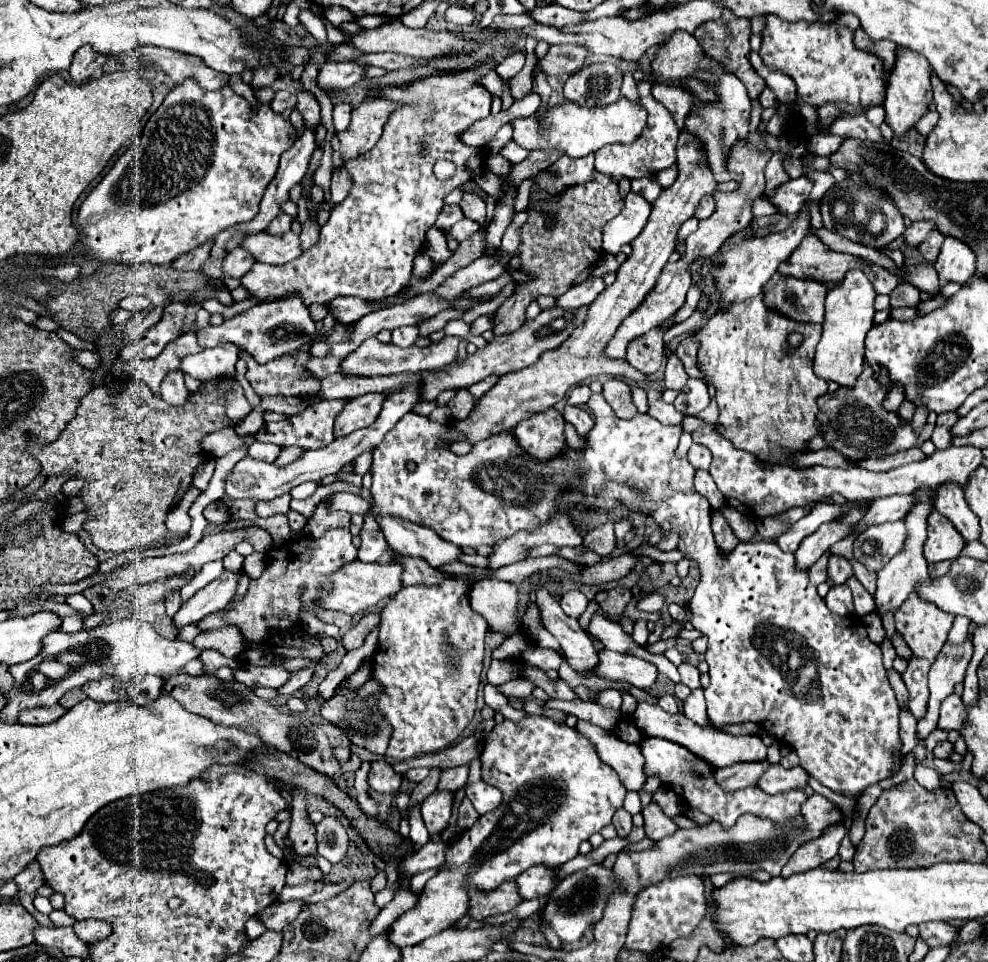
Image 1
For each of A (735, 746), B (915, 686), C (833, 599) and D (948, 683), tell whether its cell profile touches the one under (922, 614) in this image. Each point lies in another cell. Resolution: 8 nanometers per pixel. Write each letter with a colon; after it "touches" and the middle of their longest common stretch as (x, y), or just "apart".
A: apart
B: touches (922, 657)
C: apart
D: touches (939, 652)

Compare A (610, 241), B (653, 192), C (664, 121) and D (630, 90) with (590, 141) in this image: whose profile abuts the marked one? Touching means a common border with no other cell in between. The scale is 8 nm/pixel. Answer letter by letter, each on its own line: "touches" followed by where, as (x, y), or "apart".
A: apart
B: apart
C: touches (637, 138)
D: touches (630, 99)

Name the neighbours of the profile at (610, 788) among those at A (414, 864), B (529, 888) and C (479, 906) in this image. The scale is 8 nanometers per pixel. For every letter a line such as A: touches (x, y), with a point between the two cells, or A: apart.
A: touches (445, 856)
B: touches (533, 866)
C: touches (485, 892)

